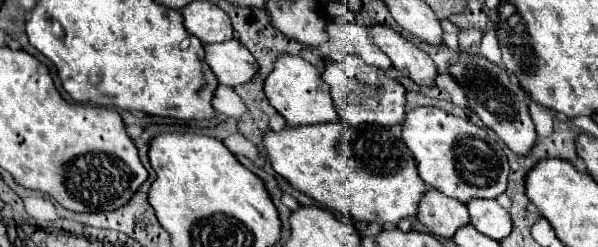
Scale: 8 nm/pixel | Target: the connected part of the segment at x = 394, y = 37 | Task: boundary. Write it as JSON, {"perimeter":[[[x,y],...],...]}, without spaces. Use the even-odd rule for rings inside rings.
{"perimeter":[[[383,23],[371,25],[369,33],[375,45],[381,47],[381,51],[391,59],[397,71],[401,71],[405,77],[413,79],[419,85],[433,85],[437,67],[423,49],[419,49],[417,45],[407,41],[401,33]]]}

